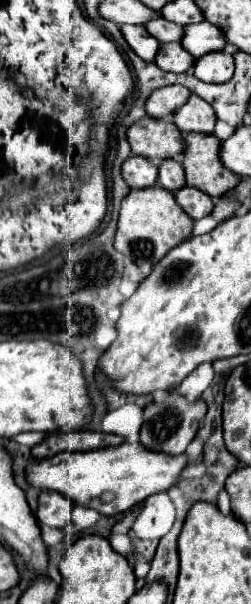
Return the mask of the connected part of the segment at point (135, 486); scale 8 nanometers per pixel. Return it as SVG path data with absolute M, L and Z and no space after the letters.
M121 443L117 447L87 451L87 453L59 453L49 459L35 461L27 467L27 483L39 491L57 491L75 505L89 507L101 515L117 515L151 493L167 491L175 485L185 467L185 455L169 457L145 449L141 443Z

